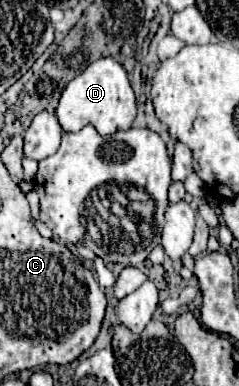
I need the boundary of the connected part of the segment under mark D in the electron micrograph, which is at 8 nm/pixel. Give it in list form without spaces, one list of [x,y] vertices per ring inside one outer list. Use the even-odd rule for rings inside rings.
[[[113,58],[95,60],[67,84],[55,114],[65,132],[79,132],[87,124],[93,124],[103,136],[129,130],[137,114],[137,104],[125,68]]]

